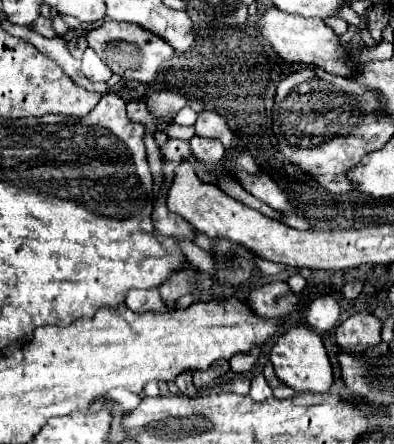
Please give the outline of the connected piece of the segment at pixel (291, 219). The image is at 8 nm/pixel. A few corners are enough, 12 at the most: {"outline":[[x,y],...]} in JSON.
{"outline":[[283,214],[279,218],[283,224],[305,231],[310,224],[297,214]]}

